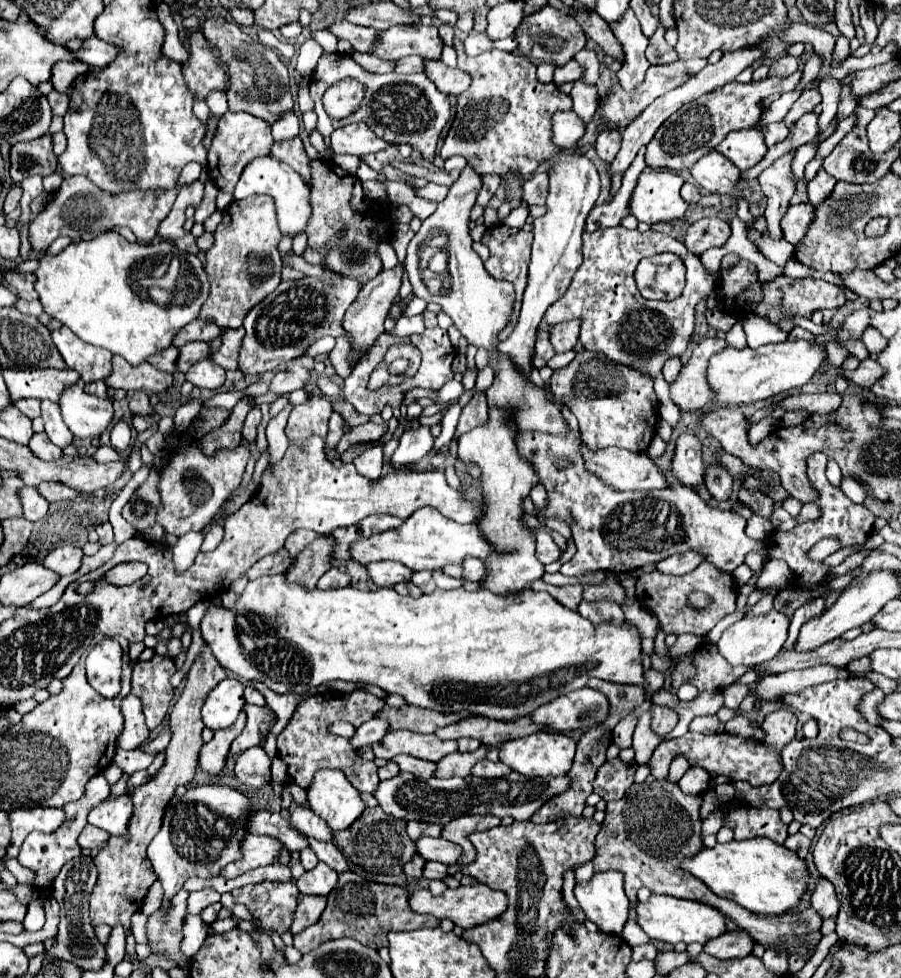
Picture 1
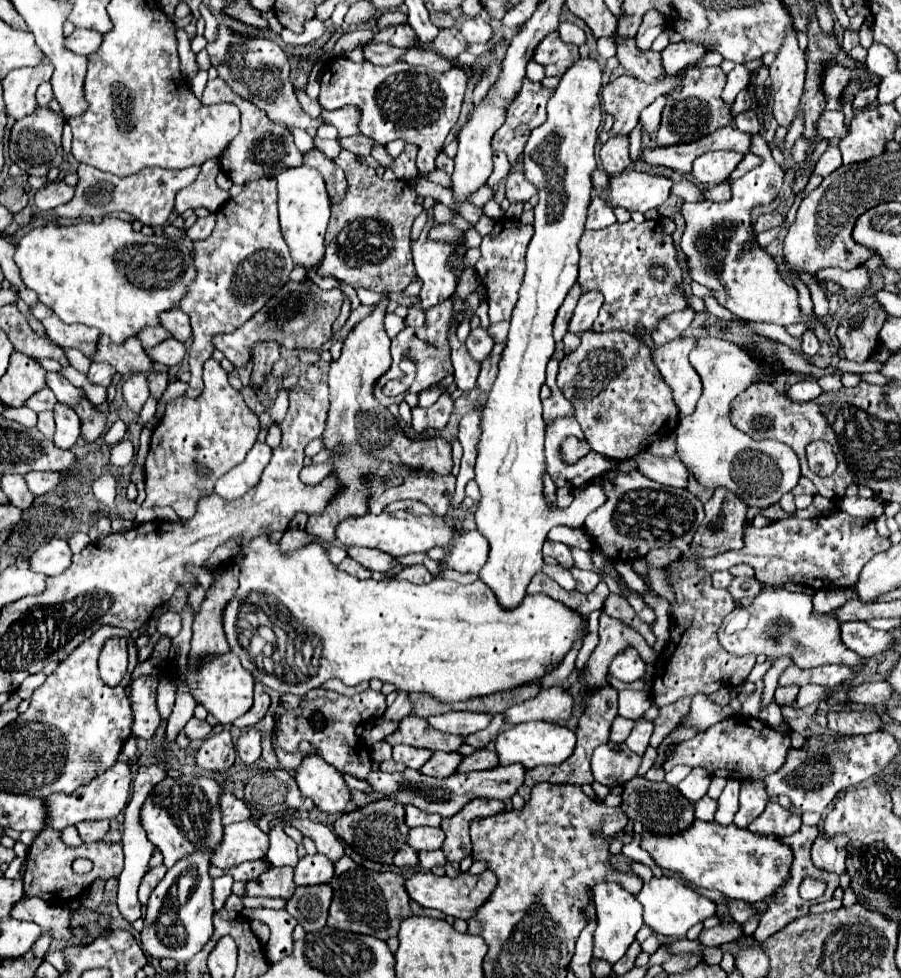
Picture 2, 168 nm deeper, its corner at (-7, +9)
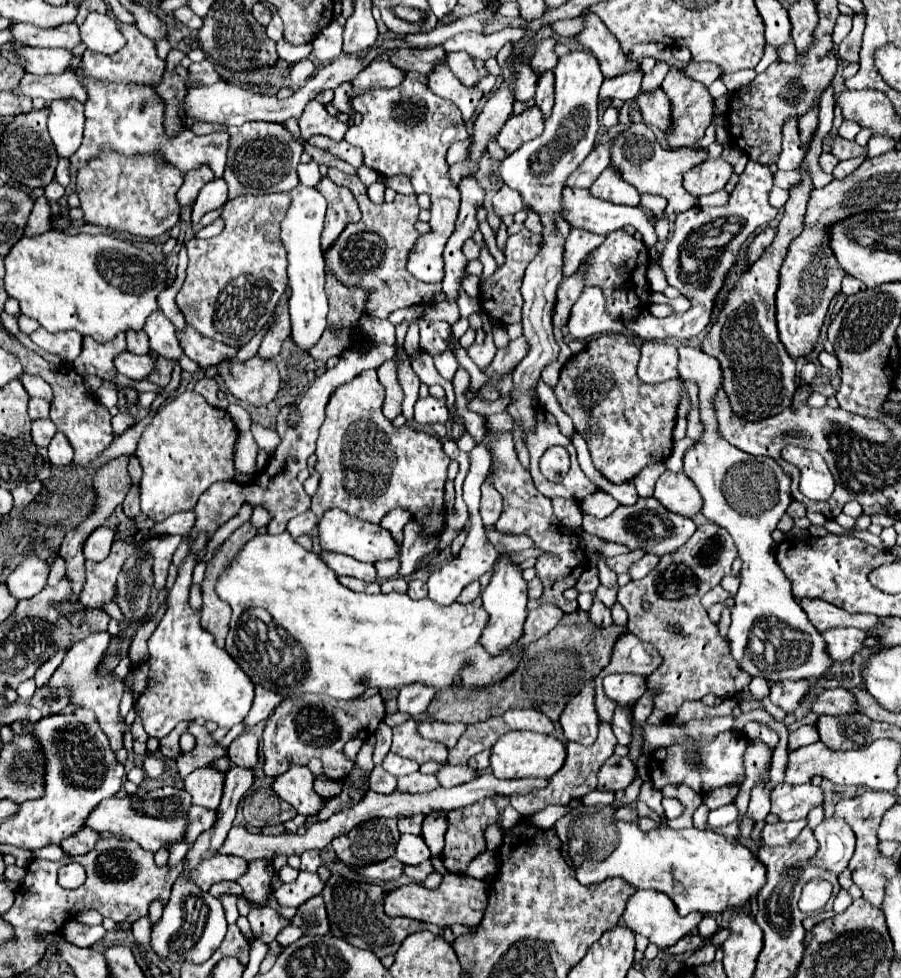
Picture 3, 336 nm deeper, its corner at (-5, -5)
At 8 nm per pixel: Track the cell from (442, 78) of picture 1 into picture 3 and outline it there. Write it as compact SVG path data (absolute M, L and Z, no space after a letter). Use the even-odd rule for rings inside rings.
M374 60L366 70L362 70L354 80L354 90L350 96L356 96L358 90L374 90L382 86L398 86L404 80L406 72L402 72L398 66L390 64L388 60Z

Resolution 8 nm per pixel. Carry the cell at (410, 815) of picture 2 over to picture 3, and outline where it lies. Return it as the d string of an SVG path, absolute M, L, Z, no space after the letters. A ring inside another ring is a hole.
M422 814L410 816L410 818L400 818L398 820L398 830L402 834L422 834L422 820L424 820Z

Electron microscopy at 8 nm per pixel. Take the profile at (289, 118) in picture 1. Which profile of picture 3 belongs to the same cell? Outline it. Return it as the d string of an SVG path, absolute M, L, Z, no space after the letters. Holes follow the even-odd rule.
M314 160L306 162L306 164L300 164L298 166L298 176L300 176L300 182L304 186L316 186L320 182L320 172L318 172L318 164Z

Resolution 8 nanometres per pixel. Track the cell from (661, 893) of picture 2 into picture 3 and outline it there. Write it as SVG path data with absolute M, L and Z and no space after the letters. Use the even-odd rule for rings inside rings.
M638 890L626 904L626 910L622 914L622 922L634 930L640 936L646 936L652 944L656 944L660 950L674 946L682 936L690 934L694 928L698 928L698 924L702 922L702 914L700 912L692 912L688 916L680 916L678 910L674 908L674 902L660 892L654 890Z

